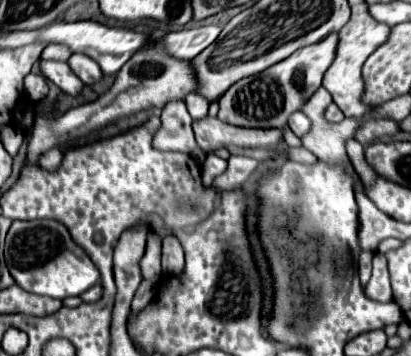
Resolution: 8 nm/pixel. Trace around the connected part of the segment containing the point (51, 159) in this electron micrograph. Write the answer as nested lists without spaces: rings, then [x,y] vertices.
[[[54,148],[54,150],[50,150],[46,156],[42,156],[40,166],[42,166],[44,170],[56,170],[56,168],[60,166],[60,160],[62,160],[62,150],[60,150],[60,148]]]

